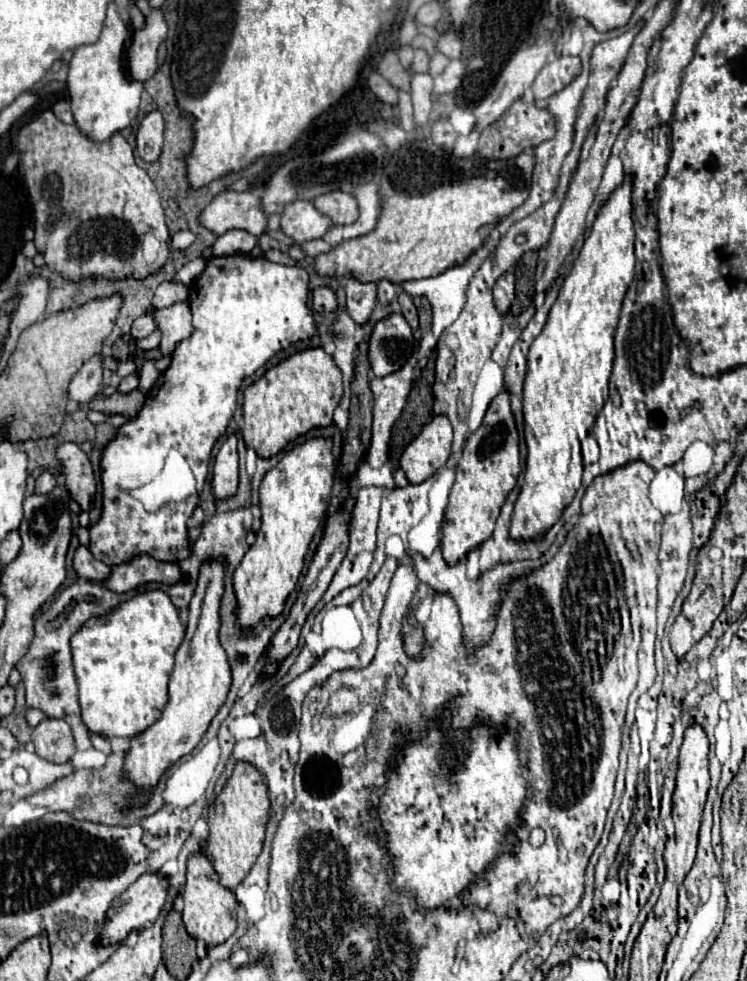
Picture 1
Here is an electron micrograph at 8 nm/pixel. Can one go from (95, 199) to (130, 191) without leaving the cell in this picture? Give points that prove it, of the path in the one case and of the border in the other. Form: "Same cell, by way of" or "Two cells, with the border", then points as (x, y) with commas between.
Same cell, by way of (124, 187)

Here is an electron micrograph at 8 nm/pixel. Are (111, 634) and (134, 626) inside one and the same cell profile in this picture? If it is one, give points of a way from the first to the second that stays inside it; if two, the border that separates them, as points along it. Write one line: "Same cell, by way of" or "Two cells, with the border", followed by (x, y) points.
Same cell, by way of (128, 637)

